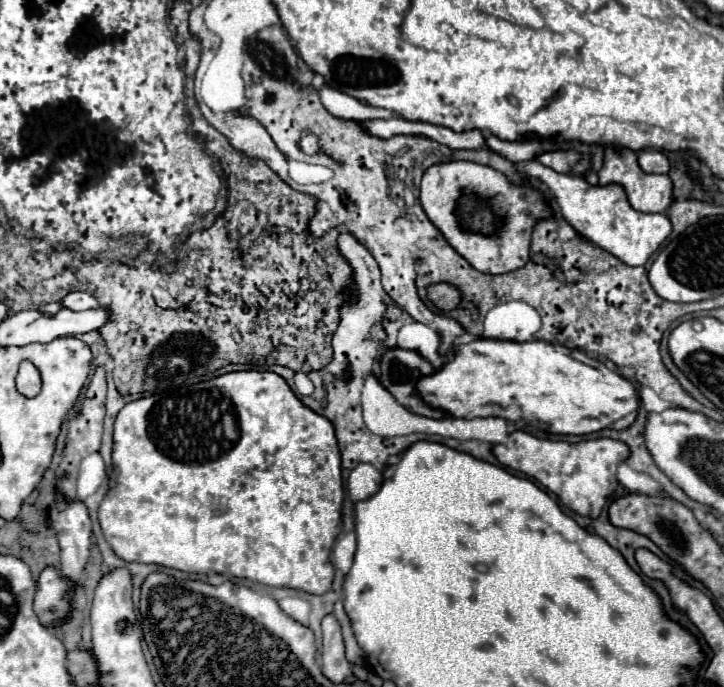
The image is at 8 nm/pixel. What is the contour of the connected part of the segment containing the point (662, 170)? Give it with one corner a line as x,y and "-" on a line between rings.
640,150
638,164
644,172
652,172
652,174
668,174
672,168
668,156
658,150

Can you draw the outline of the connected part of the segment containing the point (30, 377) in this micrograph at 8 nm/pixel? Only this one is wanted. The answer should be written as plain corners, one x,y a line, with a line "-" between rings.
24,362
20,366
18,378
16,378
16,386
18,392
26,398
34,398
40,392
40,378
38,378
38,370
34,370
34,366
30,362

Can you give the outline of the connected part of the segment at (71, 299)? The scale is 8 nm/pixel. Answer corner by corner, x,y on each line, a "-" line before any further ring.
72,292
62,300
62,304
70,310
90,310
98,306
98,300
90,292

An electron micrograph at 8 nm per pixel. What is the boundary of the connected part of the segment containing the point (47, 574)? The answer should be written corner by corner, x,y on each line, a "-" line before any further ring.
46,566
36,580
34,612
42,626
56,628
68,622
72,600
76,596
76,584
60,574
54,566

